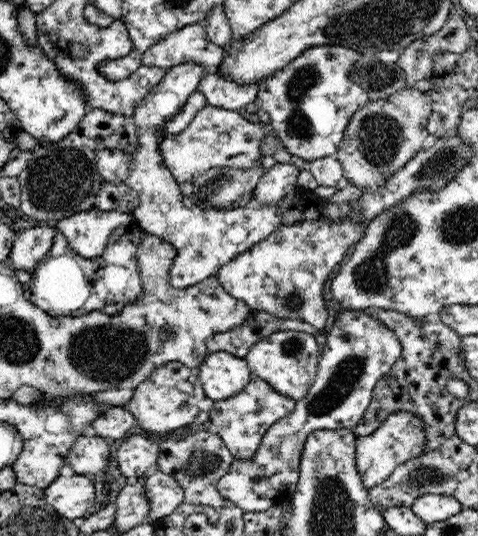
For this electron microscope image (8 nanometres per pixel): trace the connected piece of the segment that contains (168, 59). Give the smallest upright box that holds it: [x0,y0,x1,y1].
[142,24,227,70]

